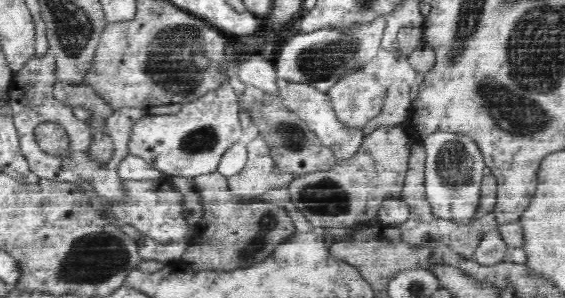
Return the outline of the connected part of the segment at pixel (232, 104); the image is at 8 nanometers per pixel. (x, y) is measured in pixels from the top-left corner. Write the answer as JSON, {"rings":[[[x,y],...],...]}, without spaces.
{"rings":[[[221,75],[221,82],[217,88],[211,88],[207,94],[199,96],[195,100],[185,103],[175,114],[147,115],[133,127],[133,132],[128,144],[129,152],[144,158],[155,168],[162,170],[167,177],[198,177],[202,174],[217,171],[219,160],[223,152],[237,141],[243,130],[239,119],[240,92],[236,91],[229,83],[228,75]]]}

